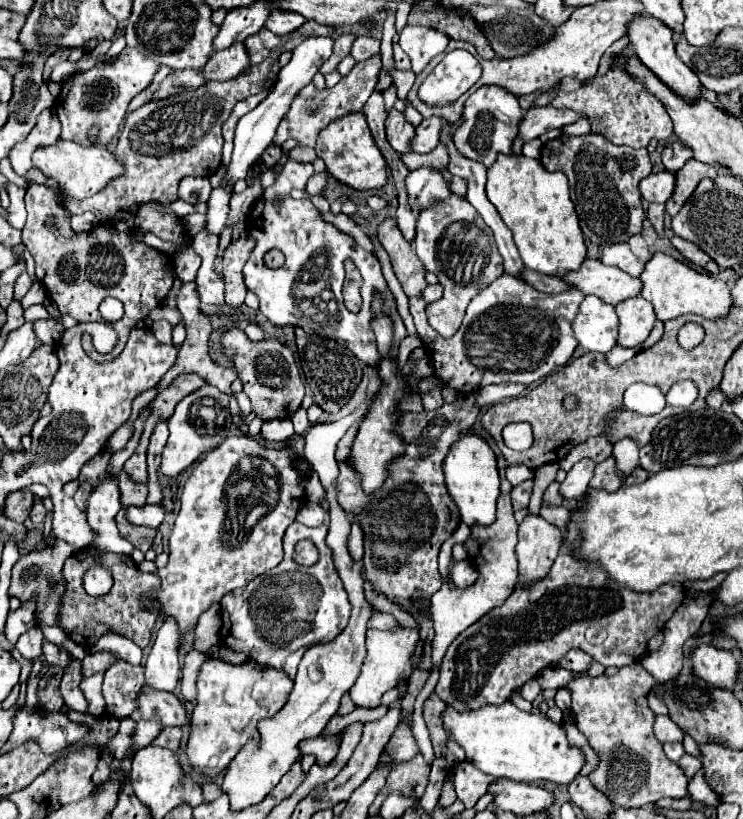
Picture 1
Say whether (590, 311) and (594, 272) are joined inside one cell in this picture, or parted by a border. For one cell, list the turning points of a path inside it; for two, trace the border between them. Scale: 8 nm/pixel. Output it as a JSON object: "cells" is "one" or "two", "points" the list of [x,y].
{"cells":"two","points":[[586,295],[598,296],[598,299],[601,299],[603,302],[611,304],[611,306],[615,307]]}

